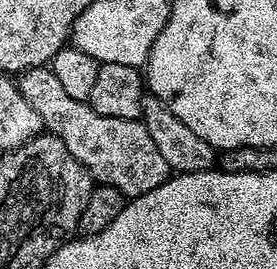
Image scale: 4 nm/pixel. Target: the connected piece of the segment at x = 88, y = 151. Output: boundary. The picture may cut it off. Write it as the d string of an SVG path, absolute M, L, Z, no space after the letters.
M49 65L23 70L16 81L24 100L40 112L43 127L57 136L64 148L68 148L68 152L84 164L95 183L116 188L131 199L144 192L152 192L152 188L160 188L160 184L172 177L164 155L156 148L148 128L139 119L120 120L116 116L100 116L100 112L92 109L89 102L72 100Z

